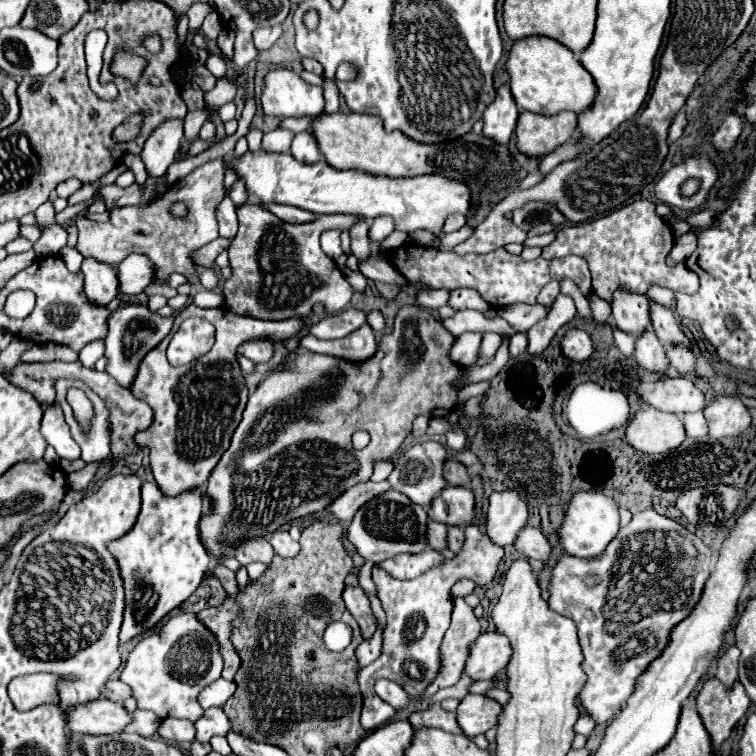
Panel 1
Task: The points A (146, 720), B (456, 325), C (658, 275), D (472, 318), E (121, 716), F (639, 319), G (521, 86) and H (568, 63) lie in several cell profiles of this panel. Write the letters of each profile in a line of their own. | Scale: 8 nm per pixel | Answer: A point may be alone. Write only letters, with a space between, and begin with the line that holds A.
A
B D
C
E
F
G H

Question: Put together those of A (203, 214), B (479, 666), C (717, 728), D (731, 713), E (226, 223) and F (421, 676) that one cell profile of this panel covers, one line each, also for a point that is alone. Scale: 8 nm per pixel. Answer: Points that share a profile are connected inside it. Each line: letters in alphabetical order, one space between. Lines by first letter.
A
B
C D
E
F

